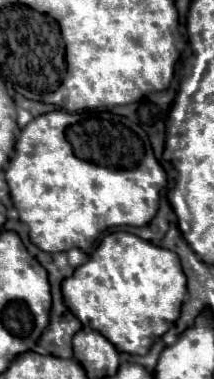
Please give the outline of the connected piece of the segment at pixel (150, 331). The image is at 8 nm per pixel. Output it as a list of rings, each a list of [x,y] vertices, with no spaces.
[[[117,231],[109,233],[95,249],[91,259],[79,265],[75,273],[63,281],[63,301],[69,307],[69,311],[83,323],[83,327],[103,333],[103,337],[107,337],[119,351],[145,355],[153,341],[161,337],[177,321],[187,291],[185,283],[187,279],[181,271],[179,257],[173,251],[161,249],[131,233]]]

